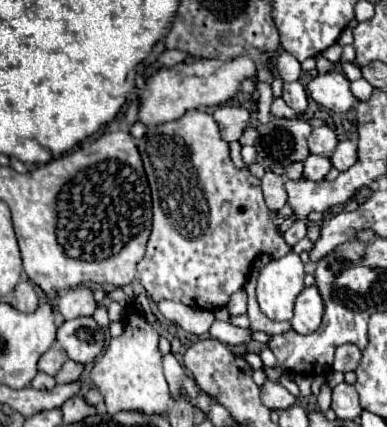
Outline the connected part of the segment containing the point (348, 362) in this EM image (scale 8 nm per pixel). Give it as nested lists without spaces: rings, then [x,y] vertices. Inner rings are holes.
[[[342,345],[336,349],[336,359],[334,359],[334,371],[354,371],[358,367],[358,361],[360,361],[362,353],[356,345]]]

